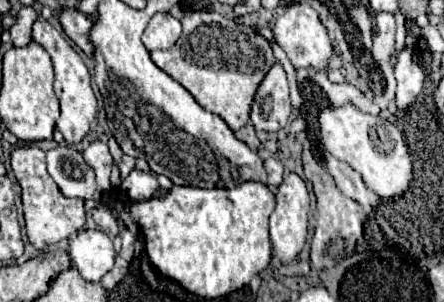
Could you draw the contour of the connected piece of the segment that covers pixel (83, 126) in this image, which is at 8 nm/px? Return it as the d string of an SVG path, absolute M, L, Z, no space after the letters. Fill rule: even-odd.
M37 20L33 24L33 40L37 44L41 44L53 60L53 68L55 68L53 88L61 102L61 116L57 120L57 130L63 134L67 144L79 144L87 136L91 122L97 116L97 100L91 90L91 74L89 74L83 58L69 46L69 42L47 20Z

